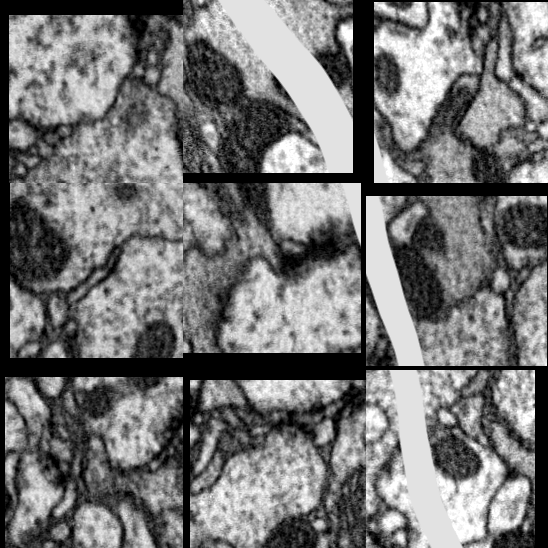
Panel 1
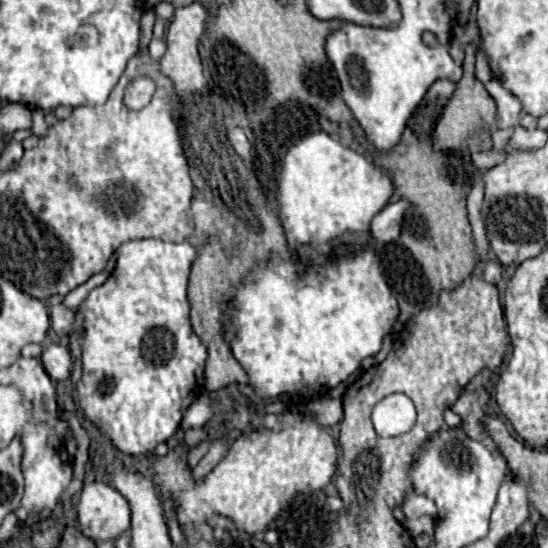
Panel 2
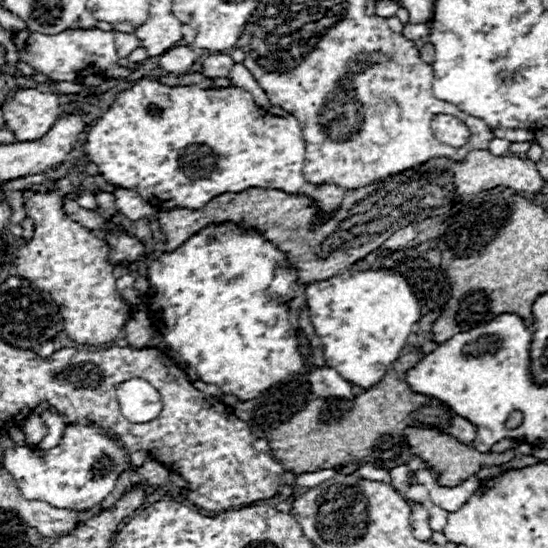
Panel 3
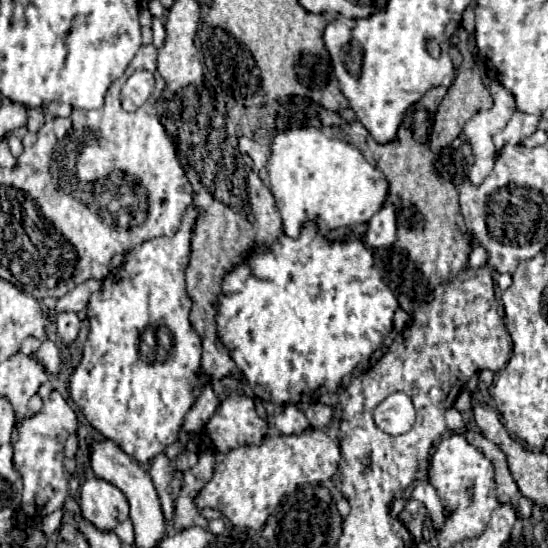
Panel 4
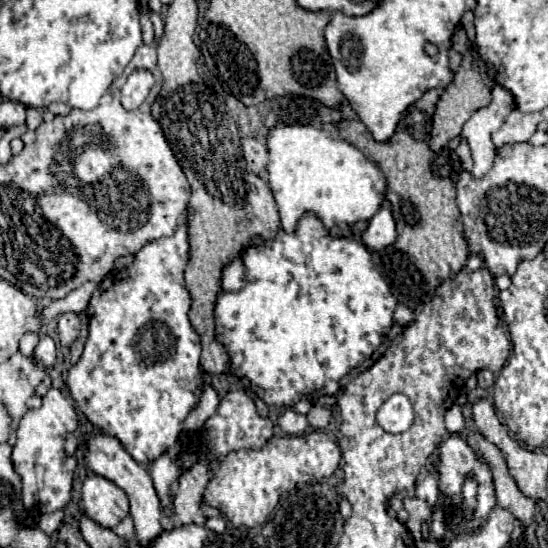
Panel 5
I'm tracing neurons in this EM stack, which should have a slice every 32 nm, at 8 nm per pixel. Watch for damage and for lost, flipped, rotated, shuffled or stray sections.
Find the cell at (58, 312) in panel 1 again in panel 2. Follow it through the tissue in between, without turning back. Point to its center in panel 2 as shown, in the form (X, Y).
(62, 319)

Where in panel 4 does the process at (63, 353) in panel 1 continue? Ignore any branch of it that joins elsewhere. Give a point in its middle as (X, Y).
(49, 356)

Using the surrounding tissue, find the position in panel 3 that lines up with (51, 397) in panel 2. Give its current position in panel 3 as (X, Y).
(141, 57)

